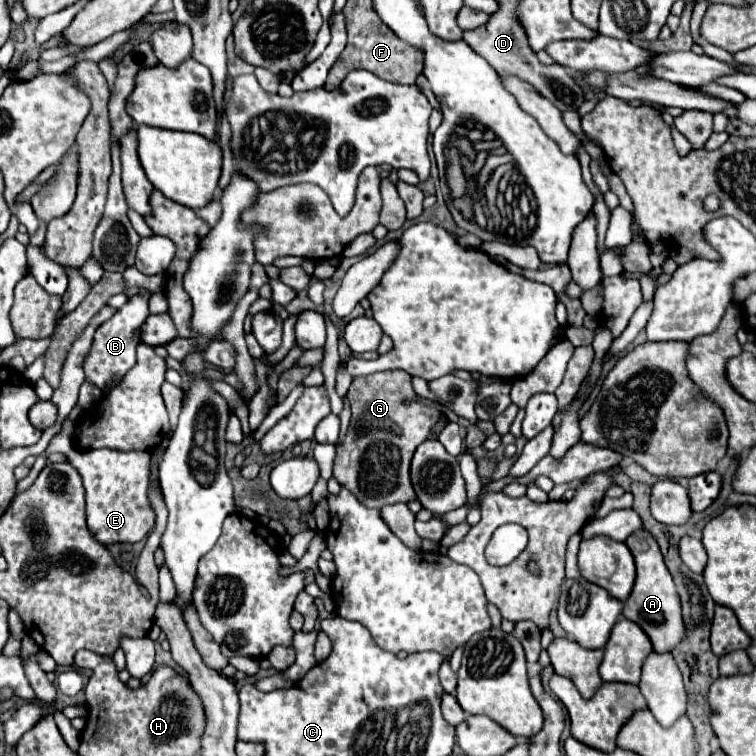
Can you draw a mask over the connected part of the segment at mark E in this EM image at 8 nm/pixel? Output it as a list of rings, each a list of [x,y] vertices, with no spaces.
[[[92,449],[76,451],[66,455],[68,463],[80,471],[86,489],[86,517],[88,529],[94,539],[102,545],[112,543],[136,543],[144,539],[154,527],[154,509],[148,497],[149,451],[114,451],[114,449]]]

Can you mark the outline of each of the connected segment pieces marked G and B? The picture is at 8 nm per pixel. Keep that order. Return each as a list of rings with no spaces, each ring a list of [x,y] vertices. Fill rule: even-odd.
[[[398,369],[354,379],[346,397],[352,405],[352,419],[346,437],[336,443],[334,479],[372,509],[414,501],[410,461],[418,445],[430,437],[440,411],[432,405],[422,405],[412,389],[412,377]]]
[[[150,291],[130,293],[128,301],[114,313],[114,317],[96,329],[92,347],[84,359],[84,373],[86,373],[86,381],[96,385],[100,391],[110,387],[112,381],[116,381],[116,379],[120,381],[126,375],[126,371],[130,371],[130,367],[134,367],[136,347],[138,347],[138,343],[142,343],[140,329],[142,329],[142,323],[146,321],[146,317],[150,315],[150,311],[148,311],[150,295],[152,295]]]

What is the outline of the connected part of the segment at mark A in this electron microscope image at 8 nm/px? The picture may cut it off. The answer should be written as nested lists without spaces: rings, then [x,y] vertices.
[[[646,529],[636,531],[634,535],[628,535],[628,549],[634,555],[634,563],[638,567],[638,577],[634,581],[634,589],[632,589],[630,597],[624,601],[622,617],[634,621],[650,637],[654,651],[658,651],[658,653],[670,651],[670,649],[674,649],[674,645],[678,645],[684,639],[680,599],[676,593],[676,585],[672,581],[672,575],[664,565],[656,539]]]

